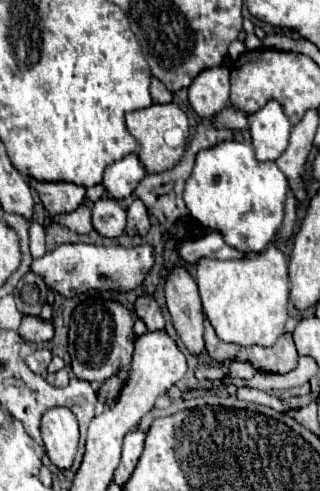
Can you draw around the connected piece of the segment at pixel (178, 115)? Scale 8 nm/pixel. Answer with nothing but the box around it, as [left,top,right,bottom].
[126,103,189,173]

